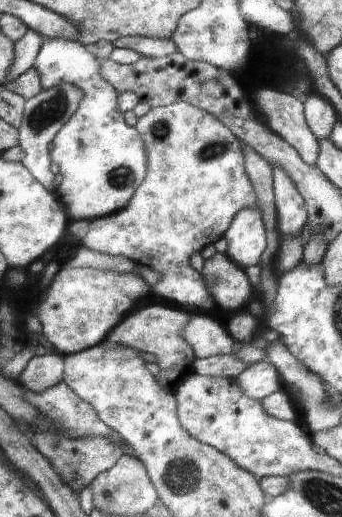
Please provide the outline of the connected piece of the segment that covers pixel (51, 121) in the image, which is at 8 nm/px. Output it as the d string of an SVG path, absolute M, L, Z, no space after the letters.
M61 84L55 87L46 89L37 93L35 97L27 99L24 104L24 113L21 126L18 128L19 135L19 147L23 149L25 157L21 161L23 167L31 173L31 177L35 181L39 181L47 191L53 190L53 179L55 175L51 172L51 159L50 159L50 147L51 141L57 135L57 131L65 125L71 115L77 111L79 103L81 103L81 89L79 87L73 87L73 85Z

